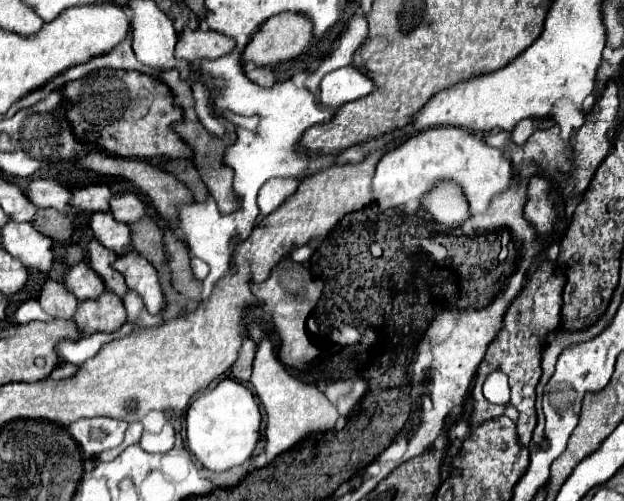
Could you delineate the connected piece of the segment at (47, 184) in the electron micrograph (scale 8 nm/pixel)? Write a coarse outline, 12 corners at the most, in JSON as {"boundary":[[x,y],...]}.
{"boundary":[[32,179],[26,197],[36,207],[74,213],[72,193],[52,179]]}

